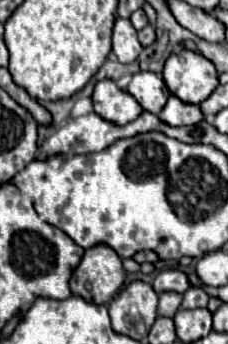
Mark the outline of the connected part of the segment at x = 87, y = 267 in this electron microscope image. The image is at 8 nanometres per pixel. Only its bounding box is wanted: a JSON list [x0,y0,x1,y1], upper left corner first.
[70,245,126,305]

